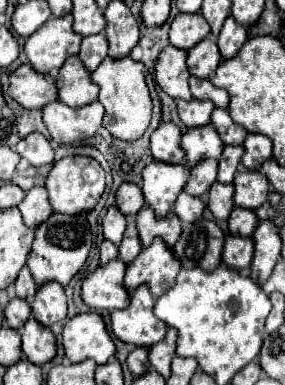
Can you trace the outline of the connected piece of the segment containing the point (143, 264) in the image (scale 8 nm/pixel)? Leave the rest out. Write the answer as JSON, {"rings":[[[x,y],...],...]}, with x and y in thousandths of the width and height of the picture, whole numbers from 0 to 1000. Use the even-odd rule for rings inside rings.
{"rings":[[[547,618],[491,655],[491,665],[477,665],[463,686],[449,686],[435,743],[449,758],[470,758],[491,738],[519,738],[533,769],[554,779],[589,748],[618,738],[625,701],[632,681],[611,670],[596,644],[561,618]]]}

